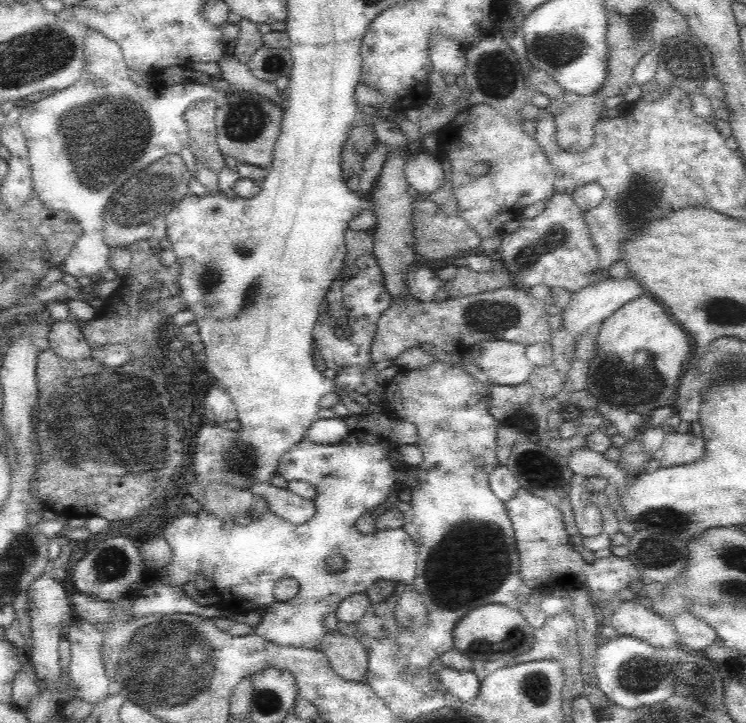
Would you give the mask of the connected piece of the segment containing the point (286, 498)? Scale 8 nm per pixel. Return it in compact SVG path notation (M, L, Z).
M254 484L252 492L256 496L262 496L272 514L288 520L290 524L306 524L316 516L316 502L296 496L286 488L278 488L272 484Z

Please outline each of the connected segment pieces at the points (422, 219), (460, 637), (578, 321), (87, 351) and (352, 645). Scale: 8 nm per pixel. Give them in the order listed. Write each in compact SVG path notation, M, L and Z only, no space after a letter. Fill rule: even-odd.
M420 198L418 210L414 210L414 236L416 252L424 260L446 260L466 252L480 252L480 242L468 242L468 222L458 214L446 216L432 198Z
M484 604L476 610L470 610L458 626L454 628L454 648L464 652L470 658L482 656L484 660L500 660L500 662L510 662L518 656L524 656L532 652L536 636L534 628L526 622L526 618L514 608L514 606L504 606L504 604Z
M630 272L626 278L620 278L620 280L608 278L608 280L600 282L600 284L584 286L582 290L578 290L578 292L572 294L572 300L570 300L568 306L562 310L562 316L564 316L564 322L562 322L562 324L564 324L566 330L576 338L576 336L582 334L588 326L592 326L592 324L602 324L602 320L604 320L606 316L610 316L616 308L624 306L626 302L638 298L642 292L646 292L646 290L642 290L640 280L638 280L636 276L632 276L632 272Z
M70 320L52 322L50 348L66 360L78 360L78 358L92 356L92 346L88 344L82 332L82 324L74 324Z
M330 630L326 634L326 656L332 664L332 670L342 676L344 680L356 680L362 682L362 676L368 670L368 650L366 646L354 638L354 636L344 636L336 630Z

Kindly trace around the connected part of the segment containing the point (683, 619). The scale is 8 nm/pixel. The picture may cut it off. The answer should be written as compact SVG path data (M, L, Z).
M678 612L676 618L672 618L672 622L676 632L680 634L680 644L688 646L690 650L706 650L718 640L716 630L712 630L704 620L700 620L692 612Z

